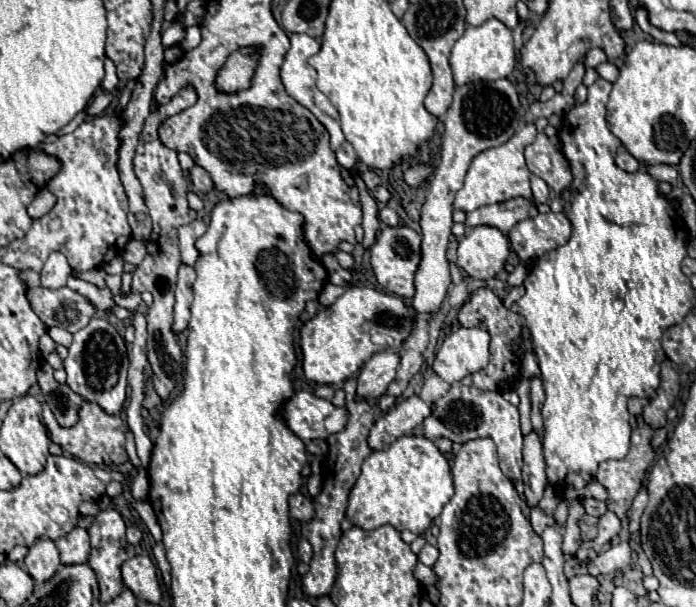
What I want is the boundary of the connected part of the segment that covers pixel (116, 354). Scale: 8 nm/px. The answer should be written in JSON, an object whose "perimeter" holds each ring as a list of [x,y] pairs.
{"perimeter":[[[91,318],[85,328],[73,334],[73,344],[69,346],[69,356],[65,358],[67,386],[77,392],[83,400],[97,400],[105,412],[119,414],[125,402],[127,390],[127,350],[123,338],[117,330],[99,318]]]}

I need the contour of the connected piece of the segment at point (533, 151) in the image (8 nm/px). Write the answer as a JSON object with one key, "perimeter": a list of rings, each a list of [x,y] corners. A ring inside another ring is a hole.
{"perimeter":[[[539,134],[537,140],[529,148],[525,148],[525,158],[529,170],[543,178],[559,198],[565,190],[571,188],[571,166],[561,150],[561,142],[557,136],[549,138],[545,134]]]}

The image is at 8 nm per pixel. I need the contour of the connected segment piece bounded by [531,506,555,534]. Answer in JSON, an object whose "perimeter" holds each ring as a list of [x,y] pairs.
{"perimeter":[[[537,506],[533,508],[533,512],[531,512],[531,516],[533,516],[533,530],[537,532],[537,534],[541,534],[549,524],[555,524],[555,520],[553,520],[553,516],[547,516],[547,514],[543,514]]]}

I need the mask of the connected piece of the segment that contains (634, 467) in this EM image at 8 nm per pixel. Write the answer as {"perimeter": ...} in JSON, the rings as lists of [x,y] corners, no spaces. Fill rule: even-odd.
{"perimeter":[[[637,418],[637,422],[639,422],[639,426],[637,426],[635,432],[633,432],[629,454],[627,454],[625,458],[621,458],[621,460],[601,462],[601,464],[599,464],[599,470],[597,470],[597,482],[603,484],[603,486],[607,488],[607,492],[609,492],[607,508],[609,508],[611,512],[615,512],[621,520],[627,518],[627,512],[629,512],[629,508],[631,508],[631,502],[633,502],[637,490],[641,488],[641,480],[643,480],[643,476],[645,476],[645,472],[647,472],[647,468],[651,466],[653,456],[655,456],[653,450],[651,450],[651,444],[649,444],[649,442],[651,442],[651,436],[653,436],[653,430],[651,430],[641,418]]]}

